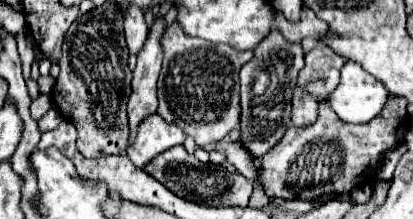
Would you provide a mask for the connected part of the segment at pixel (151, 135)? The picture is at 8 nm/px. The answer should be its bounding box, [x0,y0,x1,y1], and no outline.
[127,113,185,169]

